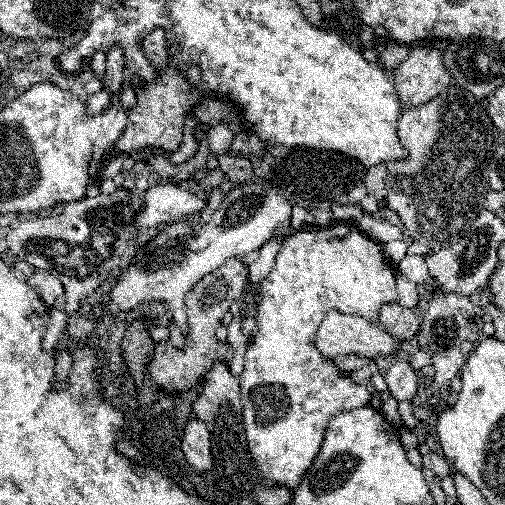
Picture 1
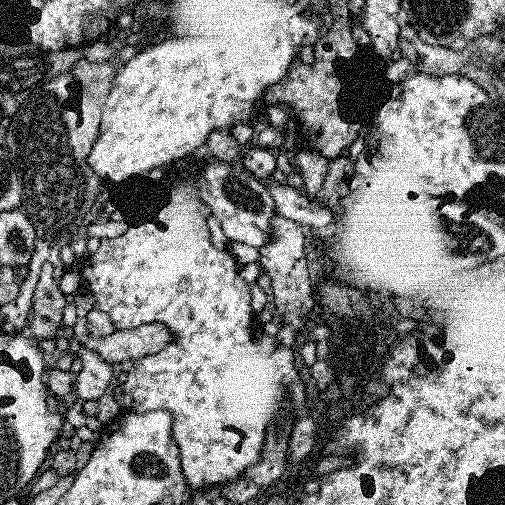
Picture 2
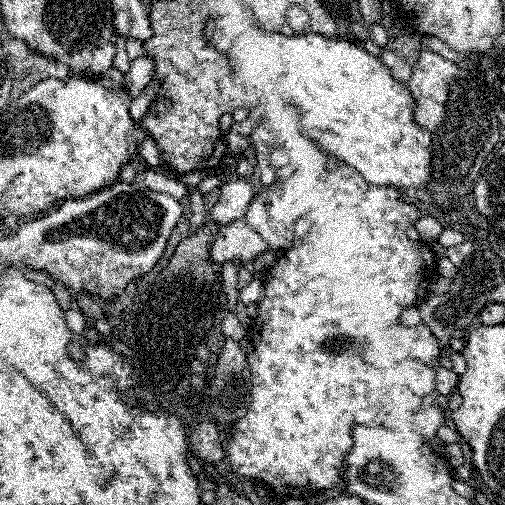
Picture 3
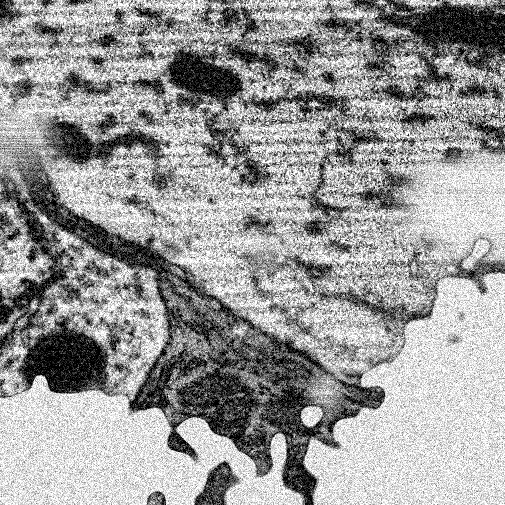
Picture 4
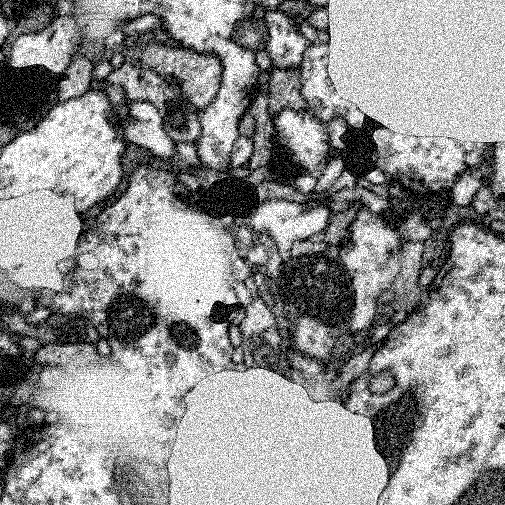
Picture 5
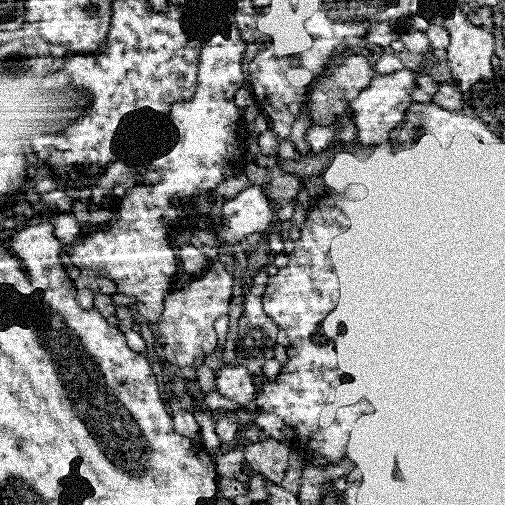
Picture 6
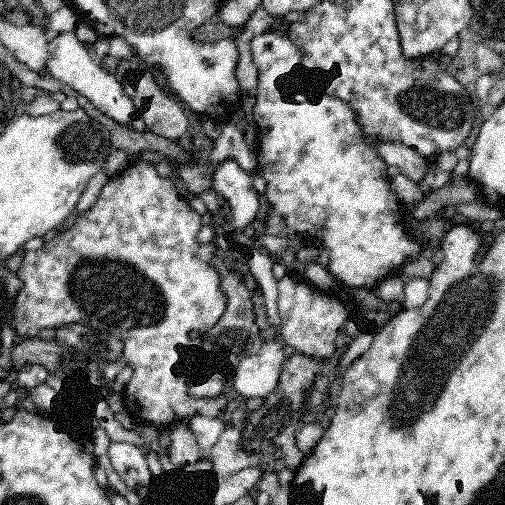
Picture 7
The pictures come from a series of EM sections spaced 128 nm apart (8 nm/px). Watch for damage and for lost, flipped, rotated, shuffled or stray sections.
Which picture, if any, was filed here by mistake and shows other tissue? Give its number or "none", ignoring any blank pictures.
4

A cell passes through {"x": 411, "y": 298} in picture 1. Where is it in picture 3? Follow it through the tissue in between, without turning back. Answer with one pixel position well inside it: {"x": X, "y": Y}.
{"x": 418, "y": 342}

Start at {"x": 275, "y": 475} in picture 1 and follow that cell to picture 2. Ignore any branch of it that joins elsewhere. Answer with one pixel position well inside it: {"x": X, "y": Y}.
{"x": 163, "y": 269}

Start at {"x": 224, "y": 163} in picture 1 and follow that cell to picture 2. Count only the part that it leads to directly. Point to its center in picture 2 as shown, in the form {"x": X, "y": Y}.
{"x": 258, "y": 161}

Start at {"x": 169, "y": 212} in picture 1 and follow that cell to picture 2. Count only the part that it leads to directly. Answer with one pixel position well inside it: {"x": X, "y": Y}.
{"x": 291, "y": 206}

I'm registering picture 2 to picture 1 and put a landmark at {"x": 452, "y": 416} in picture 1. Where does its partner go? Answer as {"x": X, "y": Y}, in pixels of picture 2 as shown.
{"x": 52, "y": 416}

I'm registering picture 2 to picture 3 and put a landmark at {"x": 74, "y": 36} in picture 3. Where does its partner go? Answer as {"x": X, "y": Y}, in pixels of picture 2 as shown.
{"x": 432, "y": 29}

